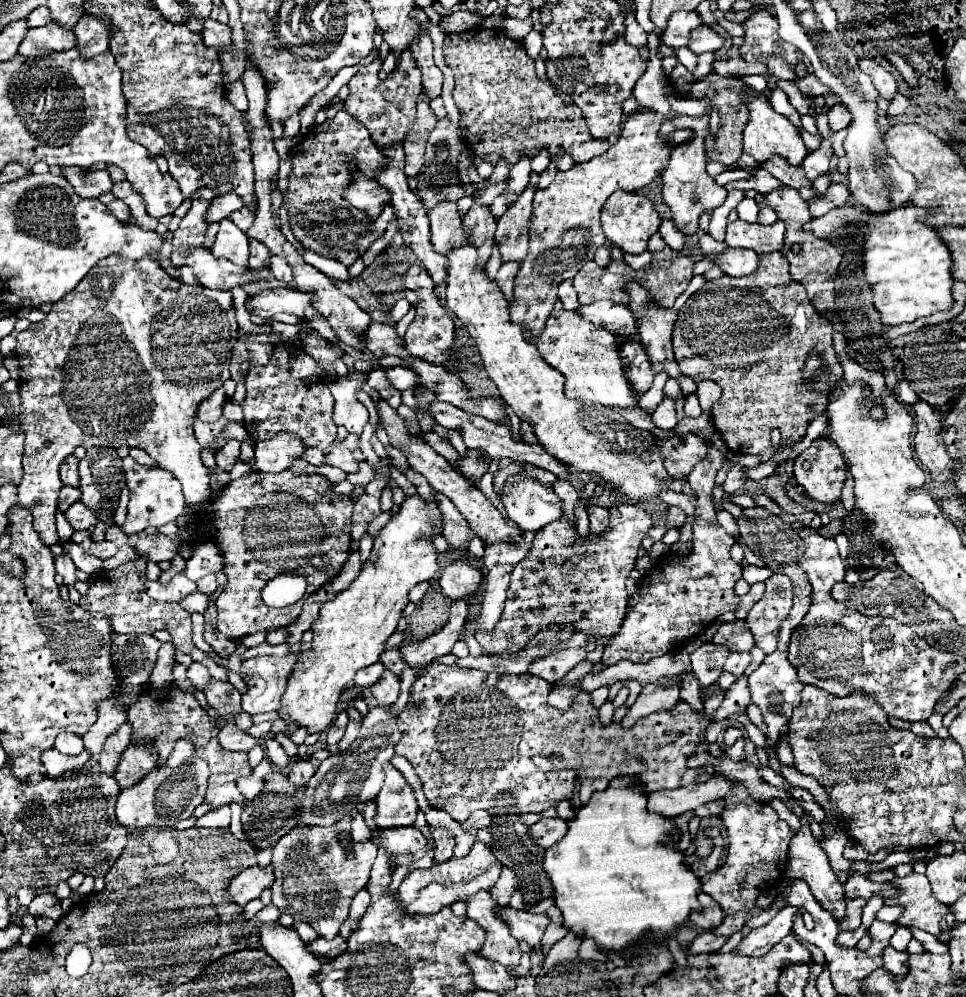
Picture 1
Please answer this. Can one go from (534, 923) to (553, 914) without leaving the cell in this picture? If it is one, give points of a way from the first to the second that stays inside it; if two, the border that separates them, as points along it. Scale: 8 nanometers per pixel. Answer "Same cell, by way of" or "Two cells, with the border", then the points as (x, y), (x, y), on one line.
Two cells, with the border (538, 950), (541, 948), (541, 941), (544, 932), (546, 931), (548, 924), (550, 923), (550, 919), (548, 918), (548, 915), (546, 913)

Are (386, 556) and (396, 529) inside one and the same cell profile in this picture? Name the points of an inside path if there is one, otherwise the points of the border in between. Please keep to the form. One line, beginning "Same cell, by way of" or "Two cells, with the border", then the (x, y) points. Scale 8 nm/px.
Same cell, by way of (390, 543)

